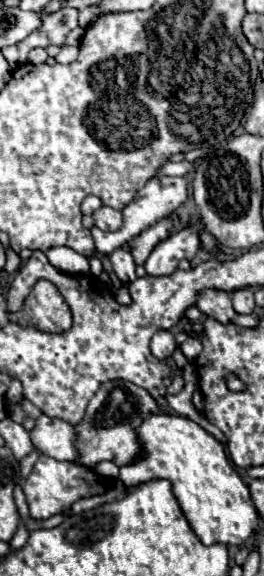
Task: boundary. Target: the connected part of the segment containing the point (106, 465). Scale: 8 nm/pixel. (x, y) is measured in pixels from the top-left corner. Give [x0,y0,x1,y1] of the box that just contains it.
[94,462,118,478]

